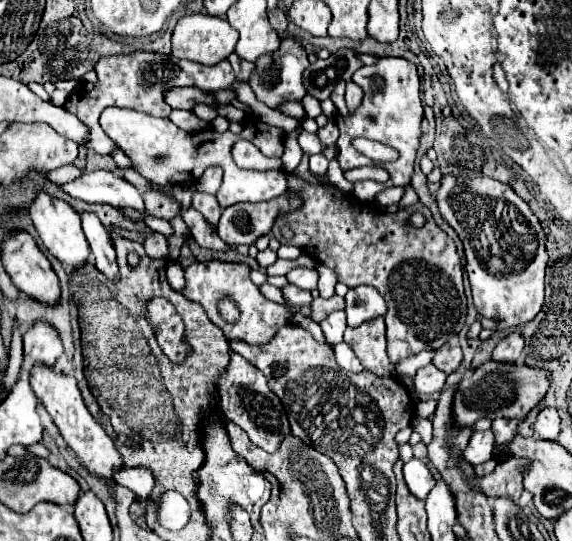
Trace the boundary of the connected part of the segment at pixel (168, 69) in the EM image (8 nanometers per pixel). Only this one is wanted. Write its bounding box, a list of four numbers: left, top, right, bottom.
[64,51,236,155]

